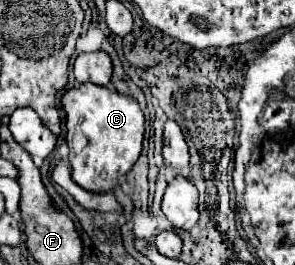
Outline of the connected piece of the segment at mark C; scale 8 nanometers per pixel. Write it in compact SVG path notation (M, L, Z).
M91 82L79 84L77 88L69 88L63 94L61 102L67 114L69 138L75 134L75 124L83 116L93 116L93 138L87 138L87 144L81 152L73 150L69 154L73 166L73 180L85 190L109 192L117 184L117 178L127 174L139 158L145 130L139 102L131 96L125 96L107 86L97 86Z

